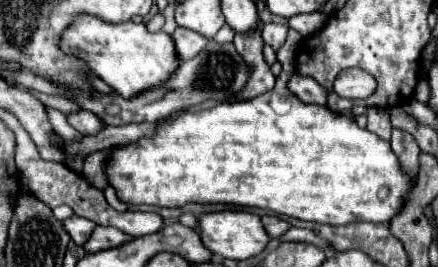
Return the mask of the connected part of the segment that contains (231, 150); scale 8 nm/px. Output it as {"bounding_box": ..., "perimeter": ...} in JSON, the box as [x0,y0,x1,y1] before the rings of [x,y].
{"bounding_box":[106,30,414,226],"perimeter":[[[288,30],[288,40],[284,42],[284,46],[276,52],[278,54],[278,62],[282,62],[282,72],[276,78],[276,86],[272,92],[284,94],[286,98],[290,98],[292,108],[290,112],[286,112],[284,116],[278,116],[270,104],[270,92],[256,96],[254,100],[246,100],[246,102],[234,102],[234,104],[218,104],[210,110],[202,110],[202,112],[194,112],[194,114],[184,114],[178,116],[174,122],[164,124],[162,128],[158,128],[156,136],[150,138],[142,138],[136,140],[134,144],[128,146],[116,146],[112,152],[112,158],[106,164],[106,172],[108,172],[108,180],[110,184],[116,188],[116,194],[120,200],[124,202],[132,202],[132,204],[152,204],[152,206],[184,206],[188,202],[208,202],[208,204],[240,204],[240,206],[254,206],[254,208],[266,208],[266,210],[274,210],[278,214],[284,216],[292,216],[298,220],[308,220],[308,222],[320,222],[320,224],[330,224],[330,226],[342,226],[342,224],[352,224],[354,220],[362,220],[362,222],[372,222],[372,224],[388,224],[396,214],[398,208],[402,208],[402,196],[406,196],[406,192],[410,192],[410,188],[414,188],[414,184],[410,184],[410,180],[406,180],[406,174],[402,172],[402,164],[398,164],[398,158],[394,156],[390,142],[382,140],[380,136],[374,136],[370,130],[360,128],[356,124],[354,118],[342,116],[342,114],[334,114],[330,112],[326,106],[318,106],[318,104],[302,104],[302,100],[298,100],[290,90],[288,90],[288,81],[292,74],[296,72],[296,56],[298,47],[302,42],[302,36],[296,30]]]}

